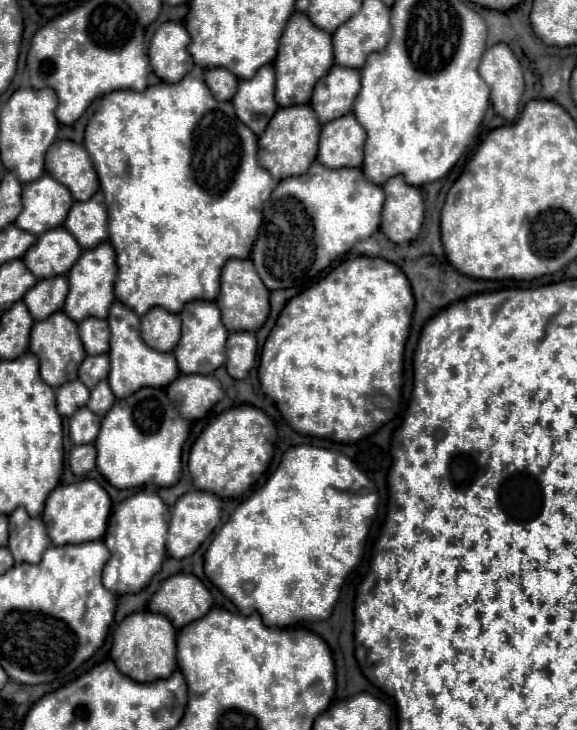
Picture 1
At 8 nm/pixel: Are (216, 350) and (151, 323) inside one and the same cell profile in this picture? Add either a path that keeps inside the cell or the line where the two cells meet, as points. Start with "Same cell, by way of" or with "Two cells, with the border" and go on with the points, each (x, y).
Two cells, with the border (173, 353), (175, 347), (178, 345), (179, 339), (181, 338), (181, 320), (179, 315)

